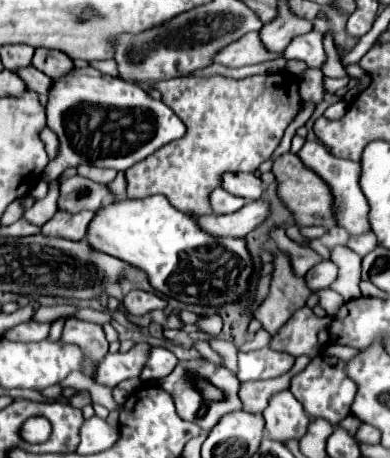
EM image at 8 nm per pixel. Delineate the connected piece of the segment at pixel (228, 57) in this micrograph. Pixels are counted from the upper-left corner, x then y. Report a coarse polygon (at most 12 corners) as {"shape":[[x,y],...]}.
{"shape":[[247,33],[213,57],[225,67],[269,61],[259,33]]}

